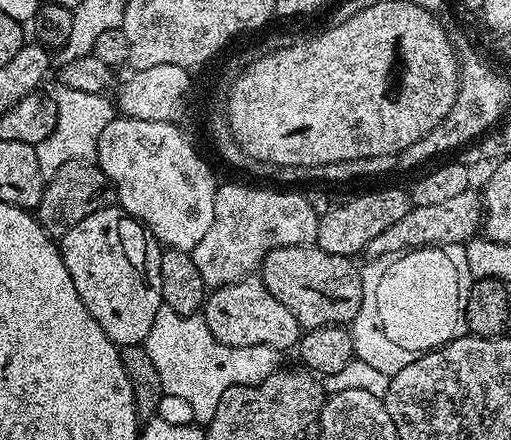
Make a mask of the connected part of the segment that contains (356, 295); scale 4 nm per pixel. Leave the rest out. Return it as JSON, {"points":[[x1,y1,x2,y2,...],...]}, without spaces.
{"points":[[300,244,299,246,282,246,273,248,266,254,261,262,259,275,261,280,295,314,295,318,300,322,302,329,318,328,328,324,340,324,342,326,352,325,355,314,359,314,359,306,363,302,363,286,361,285,361,273,358,265,353,265,354,261,348,256,339,254,327,254,322,248]]}

